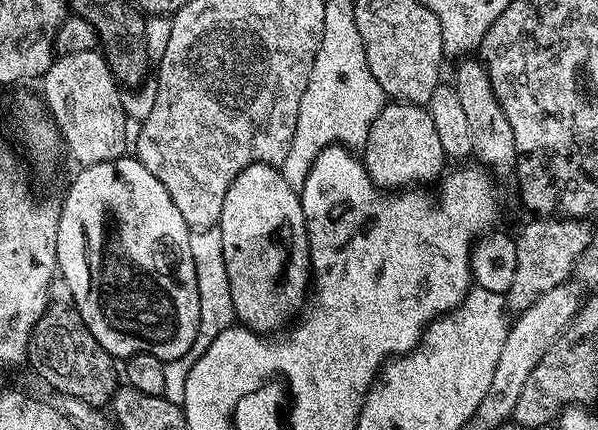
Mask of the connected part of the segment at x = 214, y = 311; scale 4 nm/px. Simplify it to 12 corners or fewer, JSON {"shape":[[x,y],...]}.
{"shape":[[191,232],[200,323],[189,355],[166,362],[162,396],[180,406],[194,358],[236,321],[224,243]]}

